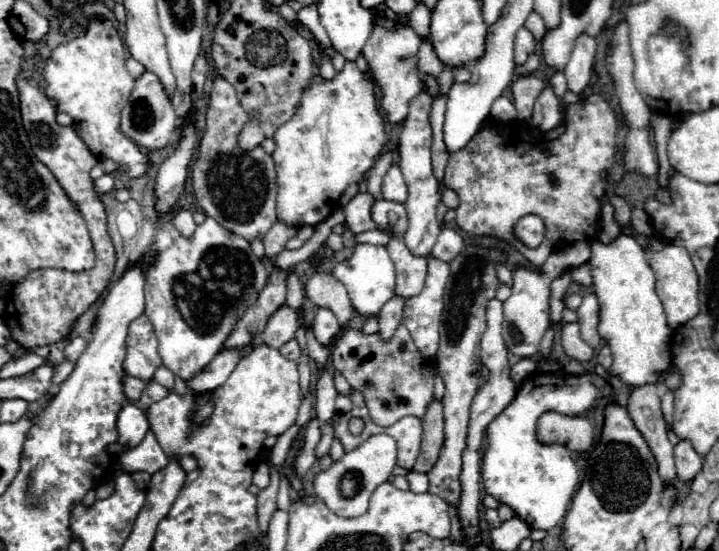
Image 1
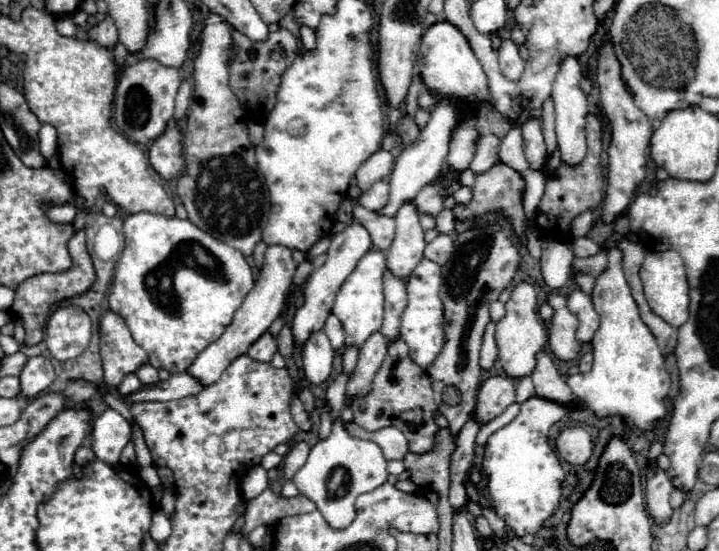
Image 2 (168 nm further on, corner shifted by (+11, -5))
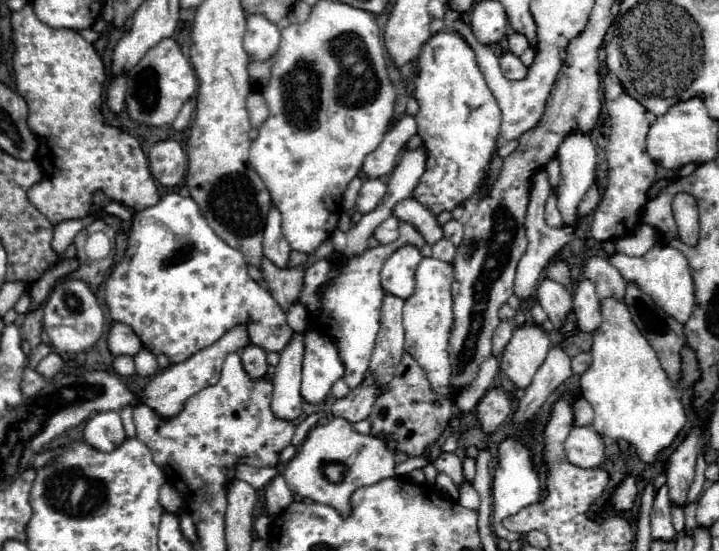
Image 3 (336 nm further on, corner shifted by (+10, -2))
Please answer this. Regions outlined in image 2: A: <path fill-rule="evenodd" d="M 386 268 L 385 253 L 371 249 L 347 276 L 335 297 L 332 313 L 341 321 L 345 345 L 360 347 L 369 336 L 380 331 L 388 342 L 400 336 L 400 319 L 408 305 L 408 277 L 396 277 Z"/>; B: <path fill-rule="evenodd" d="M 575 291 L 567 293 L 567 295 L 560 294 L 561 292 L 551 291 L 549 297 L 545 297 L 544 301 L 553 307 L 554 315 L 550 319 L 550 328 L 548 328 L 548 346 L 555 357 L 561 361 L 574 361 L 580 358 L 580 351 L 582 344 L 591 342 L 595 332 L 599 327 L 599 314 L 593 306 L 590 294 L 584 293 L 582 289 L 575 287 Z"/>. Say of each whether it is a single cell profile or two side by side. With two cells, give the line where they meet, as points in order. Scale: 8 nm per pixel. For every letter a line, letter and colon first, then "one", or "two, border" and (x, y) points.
A: two, border (385, 269), (381, 278), (383, 315), (380, 330)
B: two, border (566, 295), (565, 304), (577, 319), (575, 337), (582, 343)

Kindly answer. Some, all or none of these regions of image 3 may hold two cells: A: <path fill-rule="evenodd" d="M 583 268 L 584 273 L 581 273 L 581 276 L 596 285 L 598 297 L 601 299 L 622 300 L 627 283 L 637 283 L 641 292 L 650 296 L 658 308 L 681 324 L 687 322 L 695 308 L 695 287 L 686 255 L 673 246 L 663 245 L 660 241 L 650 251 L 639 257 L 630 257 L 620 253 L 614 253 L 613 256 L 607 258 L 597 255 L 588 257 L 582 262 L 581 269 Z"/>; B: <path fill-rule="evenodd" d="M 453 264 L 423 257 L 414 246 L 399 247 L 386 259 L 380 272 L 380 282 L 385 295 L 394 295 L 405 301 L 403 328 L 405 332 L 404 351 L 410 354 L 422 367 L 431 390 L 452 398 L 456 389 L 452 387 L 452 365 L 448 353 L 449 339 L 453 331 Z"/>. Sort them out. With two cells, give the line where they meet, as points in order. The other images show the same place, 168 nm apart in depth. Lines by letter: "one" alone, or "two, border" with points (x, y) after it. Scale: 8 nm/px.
A: two, border (607, 258), (617, 271), (626, 283)
B: two, border (423, 257), (417, 263), (414, 271), (413, 293), (404, 300)

